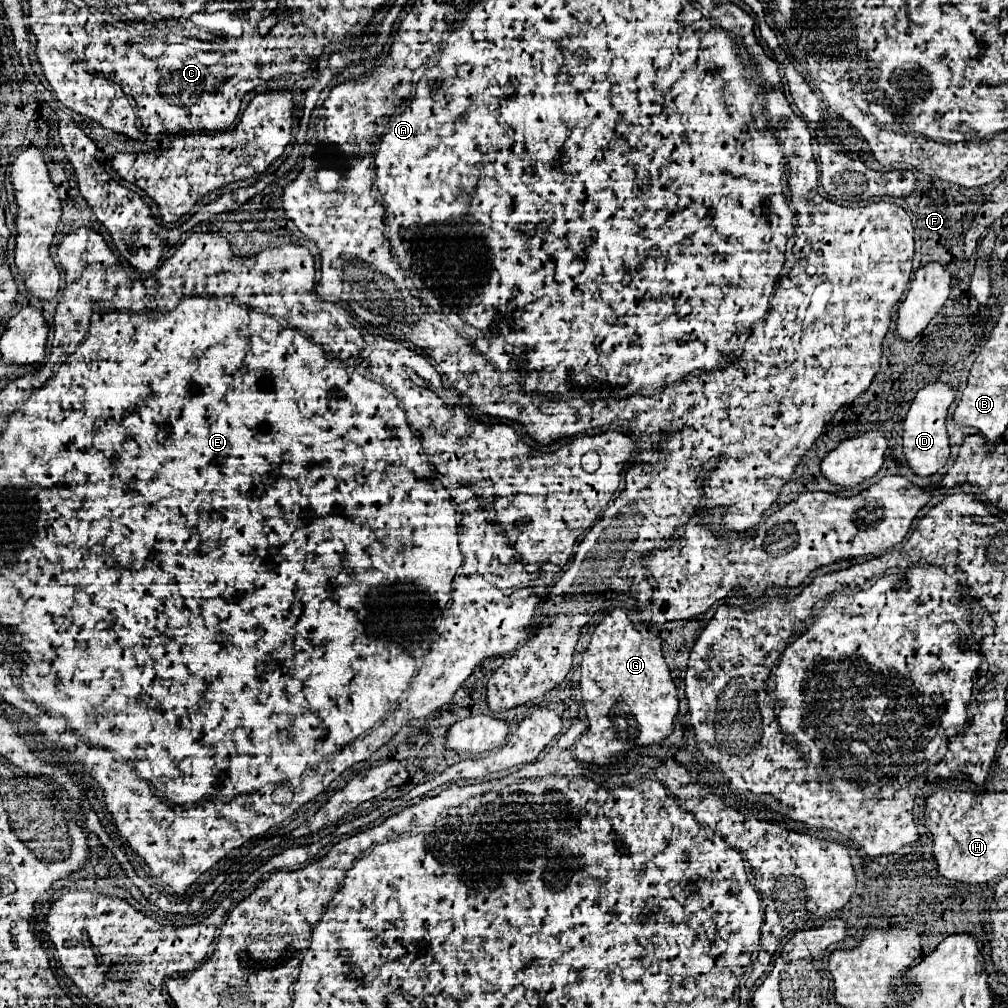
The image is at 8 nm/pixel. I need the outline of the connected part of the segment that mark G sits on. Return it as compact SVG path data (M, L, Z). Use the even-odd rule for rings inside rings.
M614 608L604 622L600 622L592 634L592 640L582 654L582 680L580 680L580 690L584 698L584 708L588 716L588 730L586 734L580 736L576 744L576 754L580 762L590 762L590 764L608 764L614 756L644 746L652 742L660 742L672 732L674 726L674 716L678 712L678 690L672 682L669 668L664 662L662 650L660 650L660 636L654 636L650 632L648 624L642 624L638 628L630 618L628 610L624 608Z

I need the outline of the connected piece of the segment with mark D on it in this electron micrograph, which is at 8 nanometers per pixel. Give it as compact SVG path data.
M940 380L930 382L924 388L920 388L916 392L916 398L912 400L908 416L904 420L904 454L906 454L910 468L918 476L930 476L938 472L950 456L946 416L948 416L948 408L952 402L954 402L954 396L950 396L950 384L940 382Z

